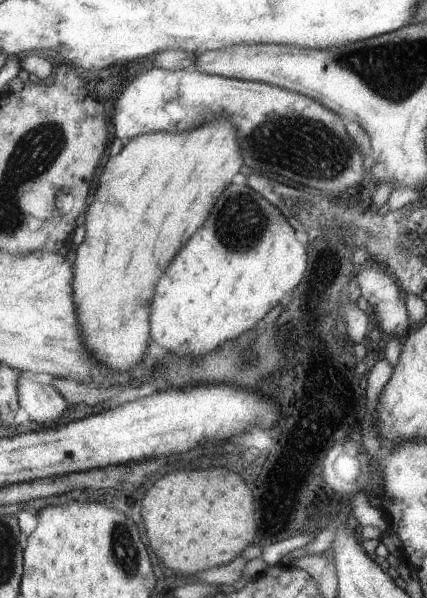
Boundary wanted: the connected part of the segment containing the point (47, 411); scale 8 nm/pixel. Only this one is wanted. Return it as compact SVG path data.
M18 372L19 406L26 410L33 427L52 424L73 408L46 378Z

